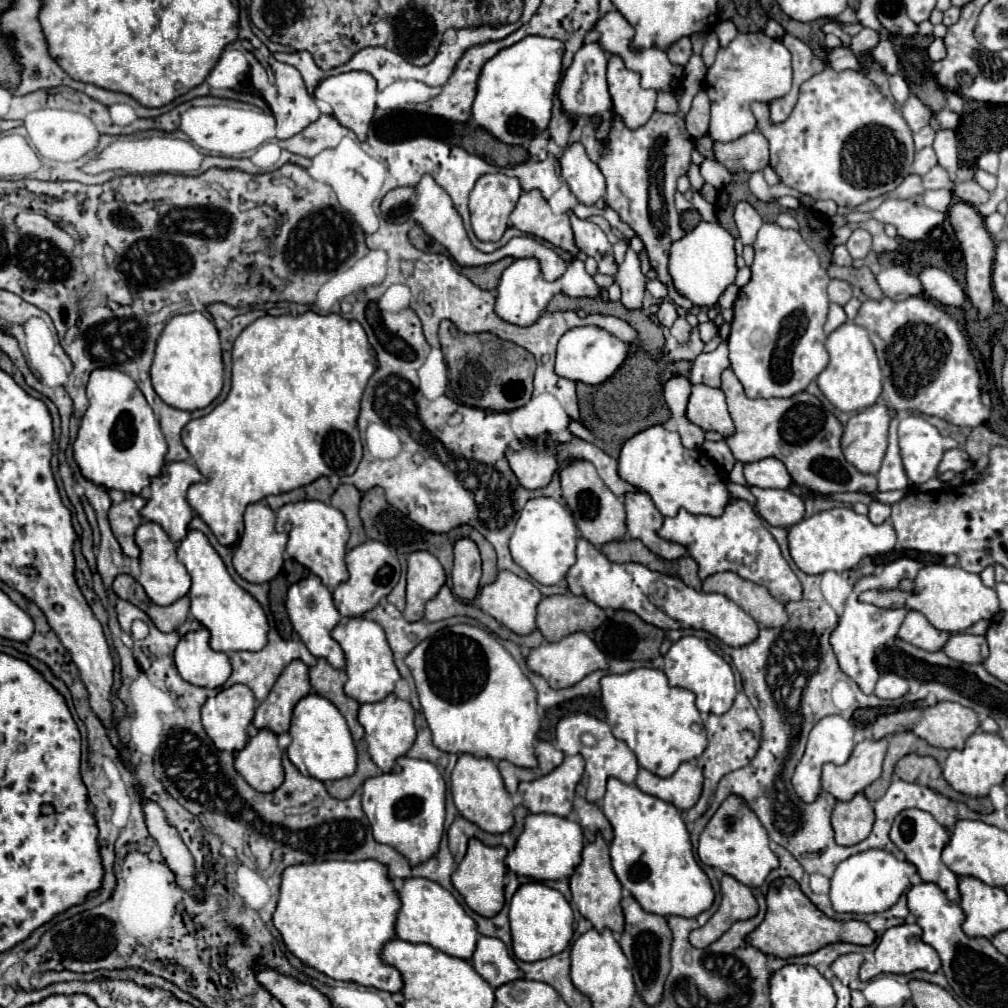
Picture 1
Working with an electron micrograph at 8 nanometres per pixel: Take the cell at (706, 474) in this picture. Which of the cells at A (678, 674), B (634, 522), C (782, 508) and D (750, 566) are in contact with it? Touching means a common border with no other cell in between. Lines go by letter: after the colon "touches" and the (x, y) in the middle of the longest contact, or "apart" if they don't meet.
A: apart
B: touches (652, 501)
C: apart
D: touches (700, 514)

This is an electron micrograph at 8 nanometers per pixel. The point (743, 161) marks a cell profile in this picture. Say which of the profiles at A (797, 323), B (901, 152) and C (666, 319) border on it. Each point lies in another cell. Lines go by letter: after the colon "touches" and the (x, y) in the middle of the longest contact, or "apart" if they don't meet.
A: apart
B: touches (767, 143)
C: apart

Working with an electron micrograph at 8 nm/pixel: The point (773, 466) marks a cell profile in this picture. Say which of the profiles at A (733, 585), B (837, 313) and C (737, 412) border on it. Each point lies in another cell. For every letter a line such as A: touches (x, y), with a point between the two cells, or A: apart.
A: apart
B: apart
C: touches (776, 459)

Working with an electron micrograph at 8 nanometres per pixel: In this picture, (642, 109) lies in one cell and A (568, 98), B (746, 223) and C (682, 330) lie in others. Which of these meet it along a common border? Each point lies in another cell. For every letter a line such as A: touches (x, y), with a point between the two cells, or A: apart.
A: touches (607, 84)
B: apart
C: apart

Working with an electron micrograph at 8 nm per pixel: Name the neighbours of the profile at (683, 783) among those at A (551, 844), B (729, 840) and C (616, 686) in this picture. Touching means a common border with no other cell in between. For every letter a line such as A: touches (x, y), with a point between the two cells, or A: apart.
A: apart
B: apart
C: touches (669, 775)

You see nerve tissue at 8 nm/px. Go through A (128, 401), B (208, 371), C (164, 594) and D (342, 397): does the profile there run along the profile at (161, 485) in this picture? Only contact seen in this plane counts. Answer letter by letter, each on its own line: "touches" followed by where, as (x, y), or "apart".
A: touches (158, 474)
B: apart
C: touches (162, 529)
D: touches (192, 484)

